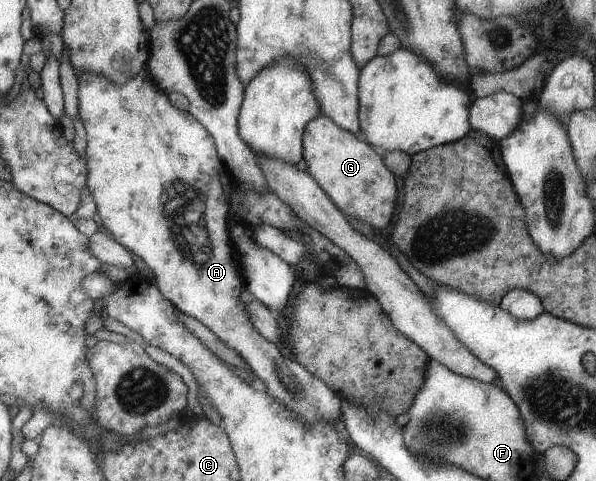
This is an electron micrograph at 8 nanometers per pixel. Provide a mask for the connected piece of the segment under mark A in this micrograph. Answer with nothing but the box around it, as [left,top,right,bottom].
[77,65,340,424]

